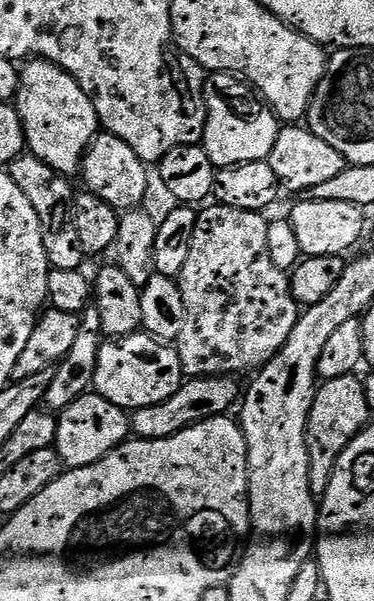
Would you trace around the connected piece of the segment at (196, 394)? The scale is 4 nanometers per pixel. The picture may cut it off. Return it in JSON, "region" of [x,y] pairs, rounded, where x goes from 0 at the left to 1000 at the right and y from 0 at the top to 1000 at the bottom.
{"region":[[[513,627],[489,632],[487,641],[439,671],[417,671],[406,677],[374,677],[356,682],[348,710],[361,729],[382,734],[414,734],[471,724],[492,717],[503,709],[535,704],[545,697],[591,694],[618,686],[615,679],[628,679],[631,669],[642,661],[642,641],[636,647],[634,632],[626,627]]]}

